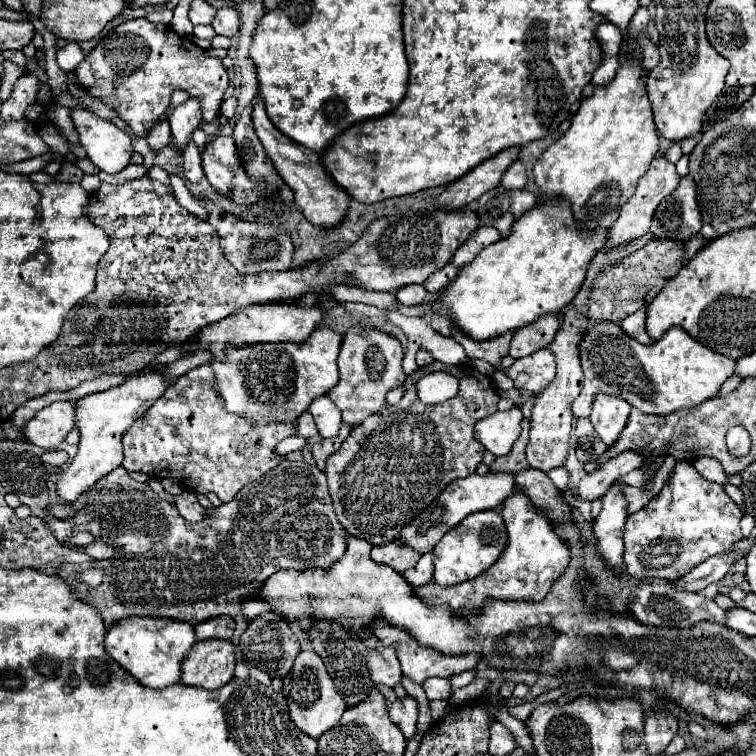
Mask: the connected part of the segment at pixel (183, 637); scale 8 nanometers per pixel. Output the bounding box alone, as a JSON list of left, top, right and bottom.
[105,616,195,688]

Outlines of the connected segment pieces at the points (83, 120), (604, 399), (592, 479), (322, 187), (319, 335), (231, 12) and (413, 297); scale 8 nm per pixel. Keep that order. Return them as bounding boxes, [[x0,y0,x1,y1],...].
[[71,108,133,172],[591,394,631,446],[563,452,641,502],[253,100,349,228],[211,326,341,422],[213,8,239,38],[395,284,427,306]]

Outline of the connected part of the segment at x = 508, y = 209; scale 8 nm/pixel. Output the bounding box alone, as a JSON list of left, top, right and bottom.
[477,186,537,236]

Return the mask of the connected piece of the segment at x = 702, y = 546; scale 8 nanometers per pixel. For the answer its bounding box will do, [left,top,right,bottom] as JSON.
[623,462,741,580]

